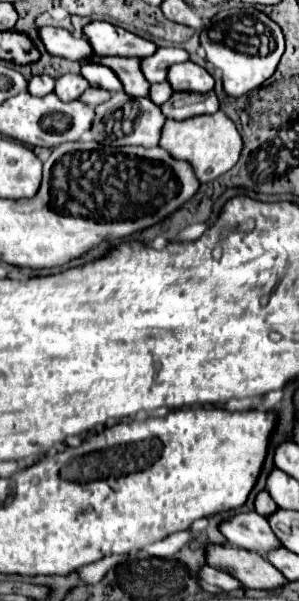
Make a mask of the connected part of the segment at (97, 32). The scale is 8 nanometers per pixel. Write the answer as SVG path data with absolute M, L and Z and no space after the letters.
M94 21L84 27L84 33L100 57L138 57L144 59L156 53L156 45L148 39L142 39L122 27L116 27L106 21Z

